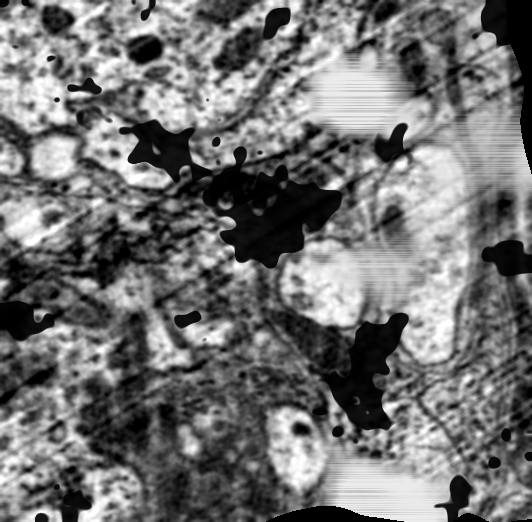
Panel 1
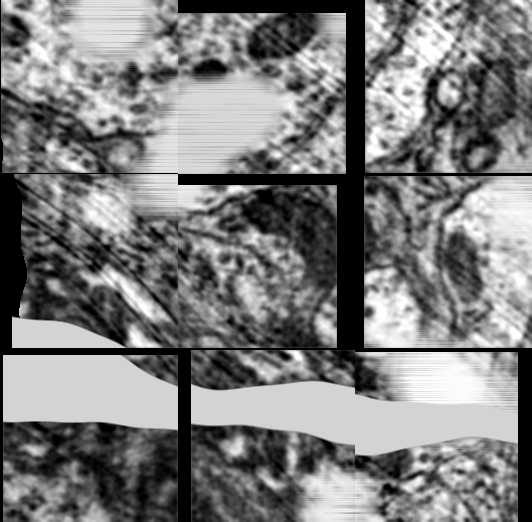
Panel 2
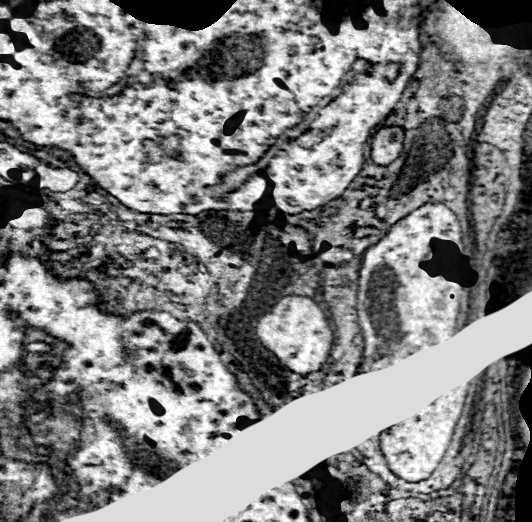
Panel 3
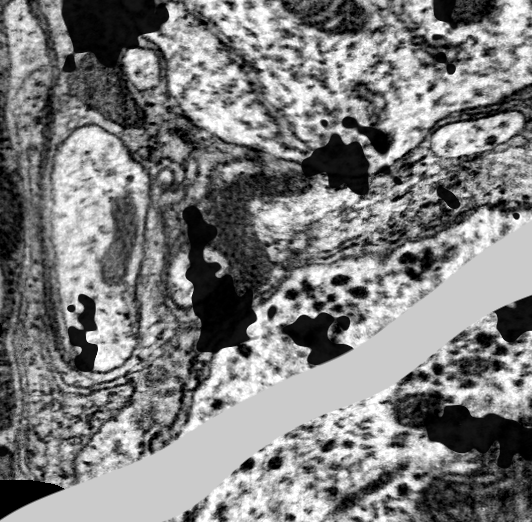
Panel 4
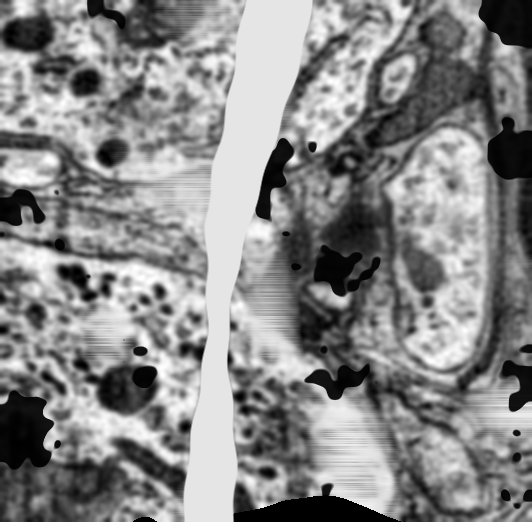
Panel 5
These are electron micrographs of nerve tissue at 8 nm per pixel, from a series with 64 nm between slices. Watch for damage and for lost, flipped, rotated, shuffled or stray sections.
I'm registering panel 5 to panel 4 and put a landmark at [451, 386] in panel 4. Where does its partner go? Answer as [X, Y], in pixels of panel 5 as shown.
[95, 365]

